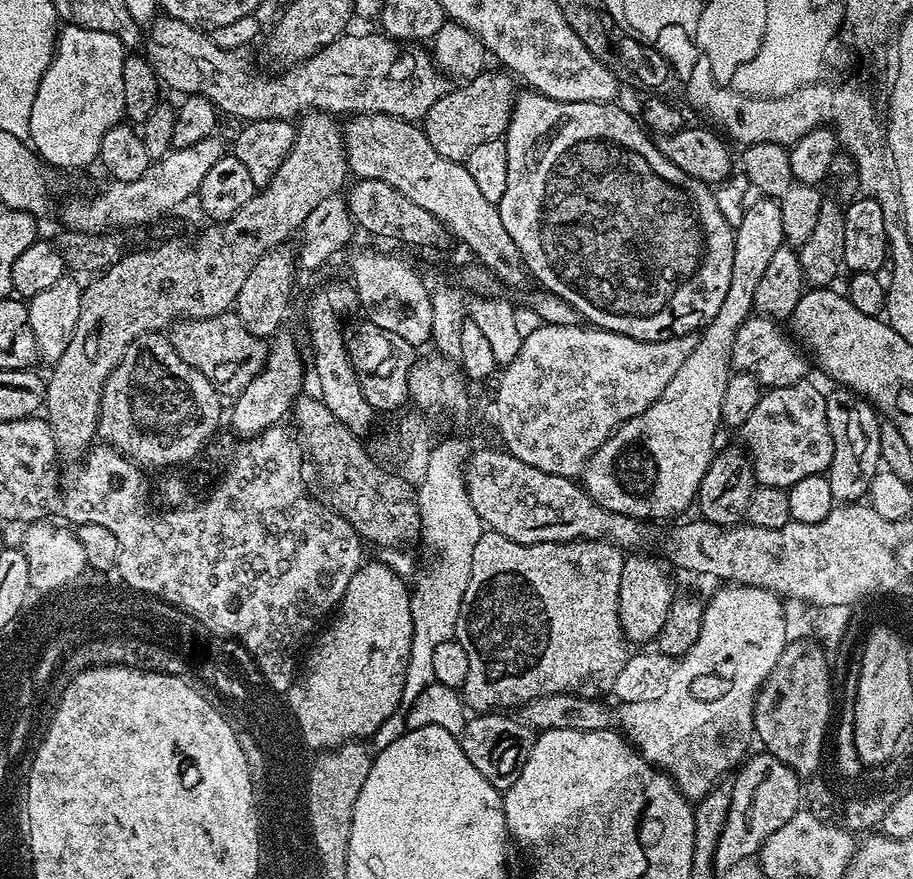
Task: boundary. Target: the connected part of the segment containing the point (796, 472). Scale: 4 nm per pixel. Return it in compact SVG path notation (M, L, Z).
M809 382L785 388L770 388L761 395L758 406L739 428L756 475L757 485L790 489L794 482L827 473L834 458L834 442L826 422L826 396Z

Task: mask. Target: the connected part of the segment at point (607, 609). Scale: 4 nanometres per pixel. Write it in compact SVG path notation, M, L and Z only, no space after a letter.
M484 530L474 548L473 568L470 570L469 585L466 586L465 596L462 598L460 617L456 626L455 640L460 643L462 650L466 650L466 658L470 658L470 674L466 674L466 682L462 689L464 704L473 713L487 714L497 710L516 710L520 705L534 698L559 692L573 692L579 696L597 698L611 693L614 681L622 671L622 666L626 666L630 655L630 644L624 639L620 621L620 583L625 559L625 553L606 540L571 540L568 544L551 544L550 542L519 544L502 534Z

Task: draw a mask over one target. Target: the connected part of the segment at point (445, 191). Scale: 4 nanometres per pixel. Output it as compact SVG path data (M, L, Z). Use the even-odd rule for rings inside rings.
M365 112L356 114L351 117L349 124L343 125L345 154L348 156L348 166L353 177L362 180L377 180L378 182L386 182L390 186L394 186L398 190L402 190L402 194L406 194L406 198L410 198L410 202L418 202L418 206L422 206L422 210L430 210L430 214L434 214L434 218L438 218L445 228L453 237L456 236L462 243L468 244L468 248L477 256L479 263L487 268L501 285L509 284L510 287L516 288L525 279L529 279L530 273L524 266L524 259L518 250L518 246L514 242L514 238L510 238L510 234L506 234L506 226L502 226L502 218L497 205L492 204L478 190L478 185L474 183L474 178L470 178L470 170L466 170L466 166L459 160L451 160L450 158L442 158L442 154L438 154L438 150L434 150L434 146L430 146L430 138L426 138L423 127L417 126L413 121L403 120L397 116L387 116L386 114L378 114L377 112Z

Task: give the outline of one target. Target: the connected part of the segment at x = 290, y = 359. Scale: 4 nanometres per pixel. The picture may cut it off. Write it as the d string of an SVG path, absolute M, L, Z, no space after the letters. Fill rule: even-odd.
M287 330L281 331L271 341L268 350L268 361L264 369L257 374L254 382L246 386L239 396L235 397L232 408L232 428L240 438L259 436L266 429L279 425L284 415L293 411L296 397L301 395L304 384L304 360L292 349L292 336Z

